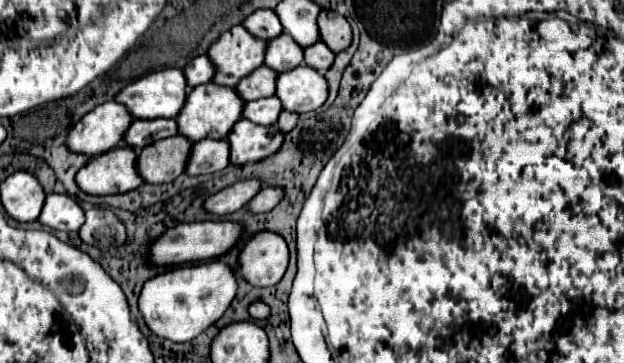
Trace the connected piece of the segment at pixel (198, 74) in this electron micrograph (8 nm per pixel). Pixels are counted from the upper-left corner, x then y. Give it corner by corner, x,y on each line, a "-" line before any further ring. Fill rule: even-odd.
198,56
194,58
190,64
186,64
184,68
184,76
188,82
188,88
194,88
198,84
206,84
212,80
214,76
214,66
210,64
210,60
206,56

